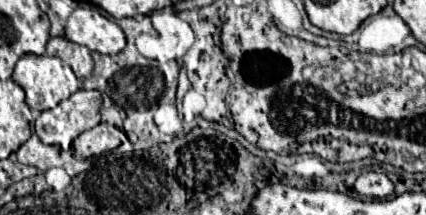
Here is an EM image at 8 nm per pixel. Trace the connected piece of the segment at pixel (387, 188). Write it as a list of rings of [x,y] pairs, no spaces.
[[[364,172],[354,184],[360,196],[368,198],[388,198],[394,192],[394,184],[384,172]]]

